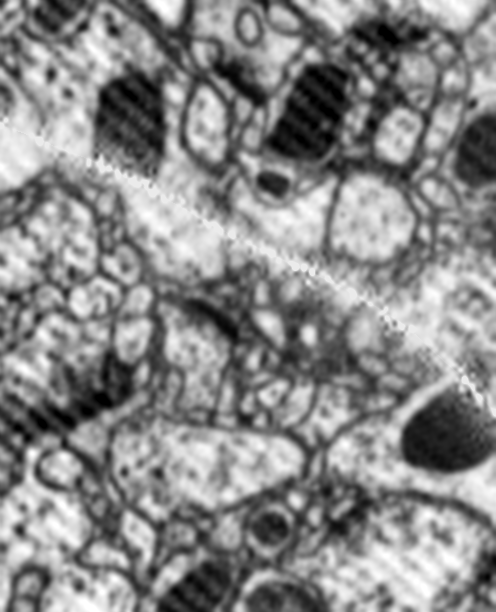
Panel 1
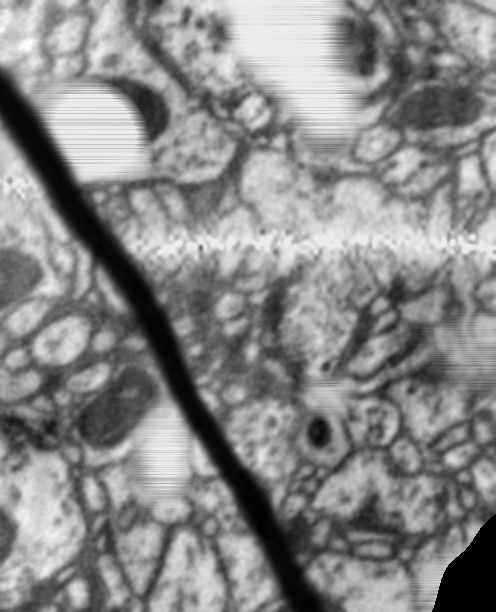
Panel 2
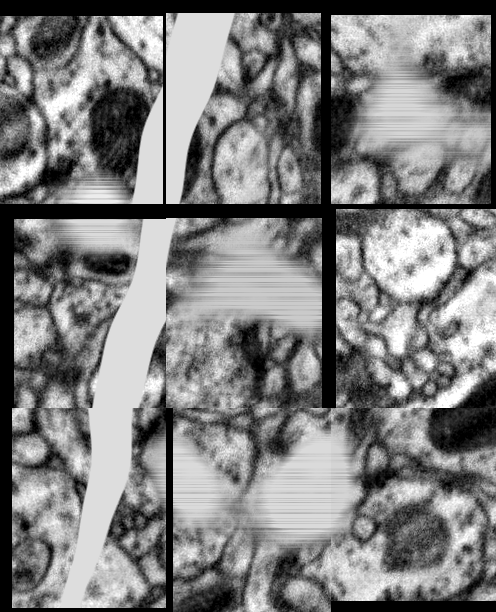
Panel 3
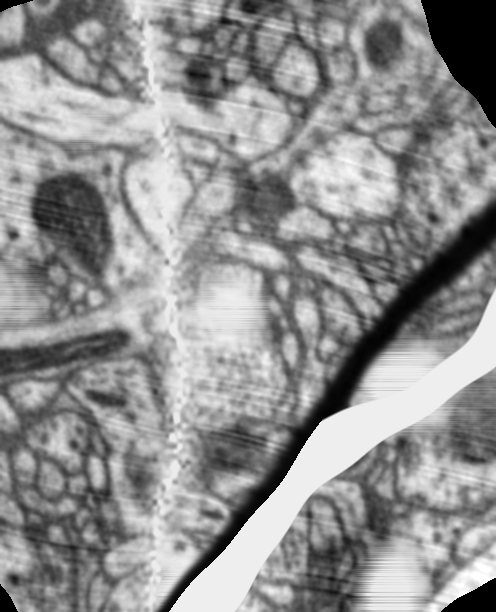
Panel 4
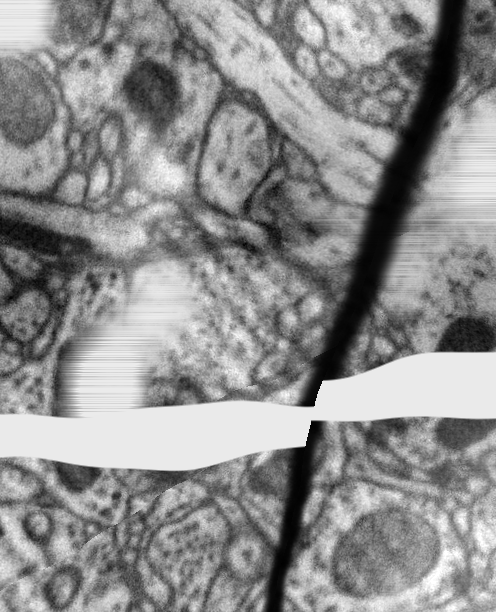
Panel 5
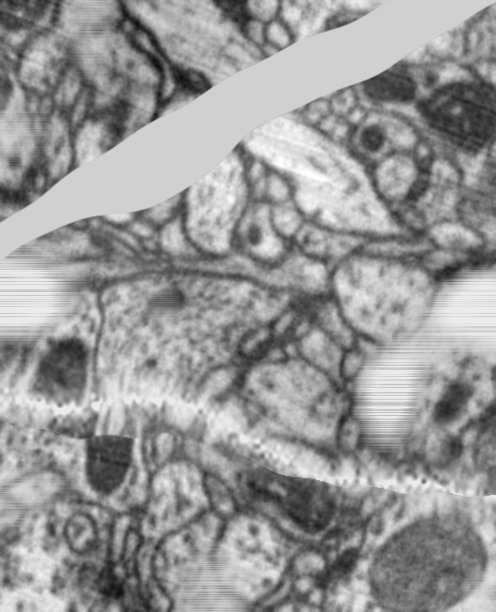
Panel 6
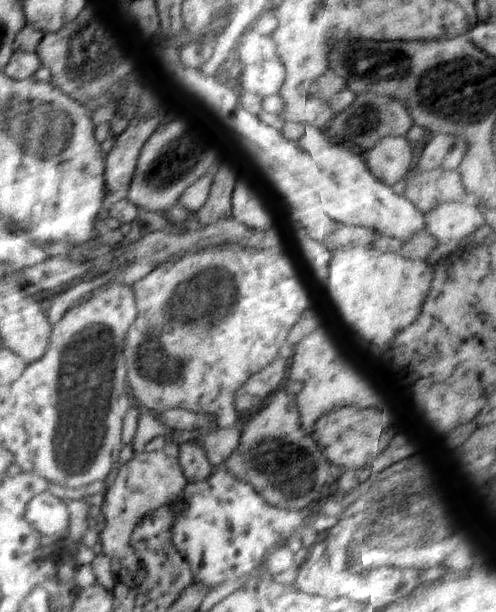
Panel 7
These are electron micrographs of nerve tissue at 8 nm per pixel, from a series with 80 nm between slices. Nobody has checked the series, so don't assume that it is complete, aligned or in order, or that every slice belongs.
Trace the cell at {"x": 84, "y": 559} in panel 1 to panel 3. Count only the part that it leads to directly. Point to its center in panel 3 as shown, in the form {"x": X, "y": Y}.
{"x": 141, "y": 544}

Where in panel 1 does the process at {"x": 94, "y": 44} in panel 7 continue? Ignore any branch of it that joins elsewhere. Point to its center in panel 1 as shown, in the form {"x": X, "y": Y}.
{"x": 58, "y": 9}

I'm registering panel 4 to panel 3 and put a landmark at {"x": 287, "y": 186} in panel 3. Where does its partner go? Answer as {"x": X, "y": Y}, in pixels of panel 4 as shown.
{"x": 200, "y": 163}

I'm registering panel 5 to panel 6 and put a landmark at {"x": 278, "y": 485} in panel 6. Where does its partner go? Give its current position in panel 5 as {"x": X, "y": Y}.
{"x": 277, "y": 476}

